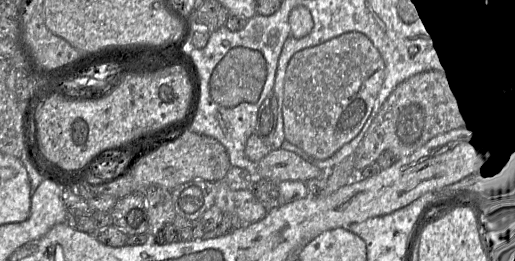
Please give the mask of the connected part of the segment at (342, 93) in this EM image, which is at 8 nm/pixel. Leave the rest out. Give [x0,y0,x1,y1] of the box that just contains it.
[285,31,386,160]

